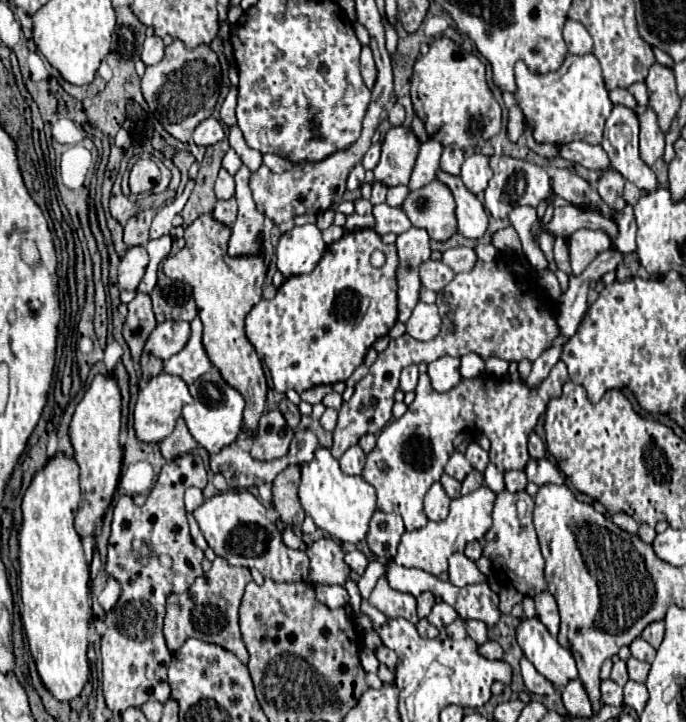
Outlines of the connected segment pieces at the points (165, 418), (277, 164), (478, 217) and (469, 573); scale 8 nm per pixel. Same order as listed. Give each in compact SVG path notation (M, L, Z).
M160 373L158 377L152 377L136 399L136 407L134 407L136 437L142 443L160 443L164 437L168 437L172 433L182 407L190 401L192 401L192 397L188 393L188 387L180 377L168 375L168 373Z
M266 153L266 155L264 155L264 165L270 167L270 171L274 171L274 173L290 171L290 169L294 167L292 161L288 161L288 159L280 157L280 155L272 155L272 153Z
M438 171L436 179L442 181L454 195L456 219L458 219L460 233L468 239L480 239L488 229L488 217L486 217L484 205L476 199L474 193L470 193L466 189L466 185L462 183L460 177Z
M454 553L450 557L450 569L448 569L448 573L450 573L450 583L454 583L458 587L486 581L486 577L478 571L476 563L470 561L464 553Z

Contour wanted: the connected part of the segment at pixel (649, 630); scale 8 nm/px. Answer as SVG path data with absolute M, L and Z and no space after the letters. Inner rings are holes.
M652 621L652 623L646 625L646 629L642 631L642 637L644 637L654 649L658 649L660 643L662 643L662 637L664 637L664 623L662 623L662 621Z

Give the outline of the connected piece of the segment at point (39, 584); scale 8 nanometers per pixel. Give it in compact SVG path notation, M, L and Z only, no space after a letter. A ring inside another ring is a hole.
M56 455L48 459L46 467L32 479L24 501L22 501L22 529L20 529L20 595L22 607L20 617L28 637L30 653L34 657L38 675L44 687L62 703L72 701L84 689L90 669L86 659L88 647L88 629L92 621L92 605L88 597L88 563L84 557L82 541L74 531L74 513L80 503L80 485L78 485L78 465L74 459Z

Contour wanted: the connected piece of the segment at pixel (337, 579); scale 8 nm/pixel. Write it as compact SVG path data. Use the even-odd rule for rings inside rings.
M320 537L318 541L306 545L306 555L310 557L310 585L342 585L348 579L350 567L344 563L344 553L334 539Z

